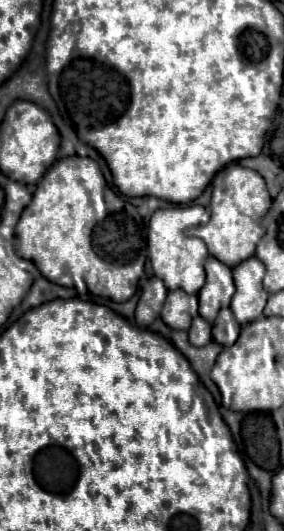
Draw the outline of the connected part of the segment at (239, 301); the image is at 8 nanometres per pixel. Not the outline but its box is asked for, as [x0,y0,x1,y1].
[232,256,268,324]

